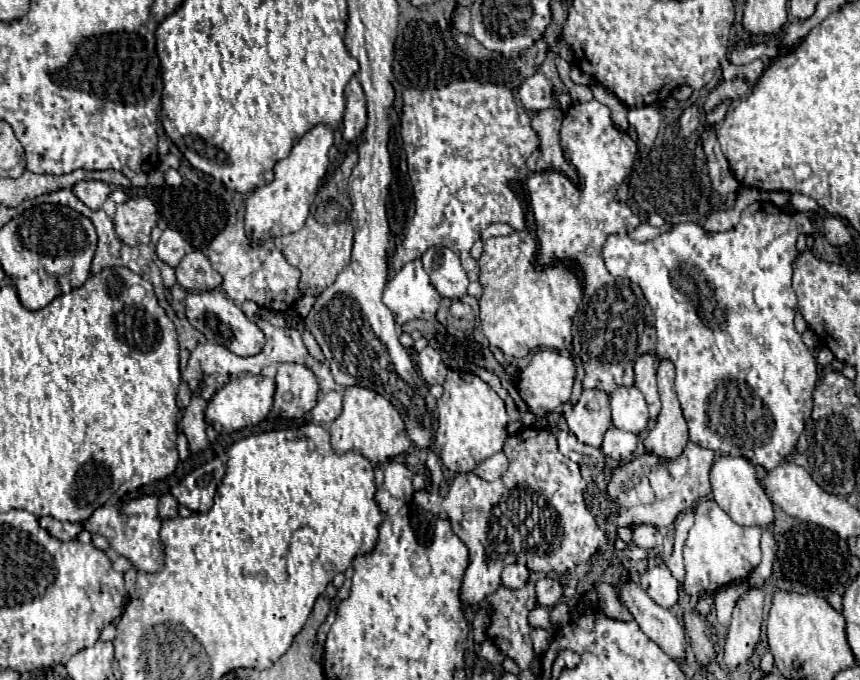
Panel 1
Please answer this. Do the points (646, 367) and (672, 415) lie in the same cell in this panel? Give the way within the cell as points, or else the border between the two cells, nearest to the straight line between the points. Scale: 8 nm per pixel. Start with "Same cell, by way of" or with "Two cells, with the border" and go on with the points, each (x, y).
Two cells, with the border (651, 424), (656, 423), (656, 420), (658, 419), (661, 410), (660, 393), (657, 389), (658, 360)

